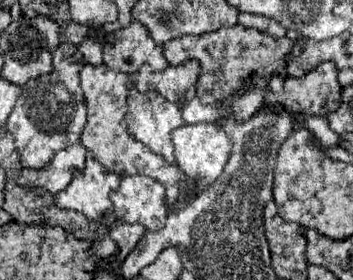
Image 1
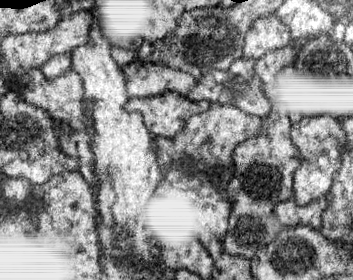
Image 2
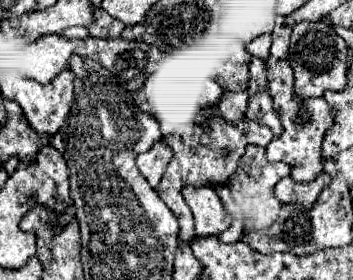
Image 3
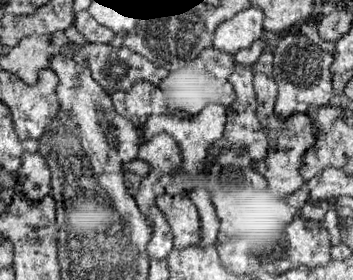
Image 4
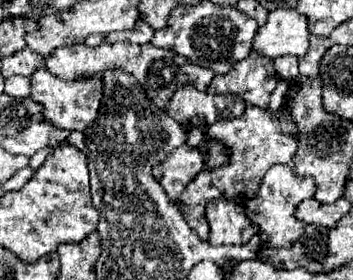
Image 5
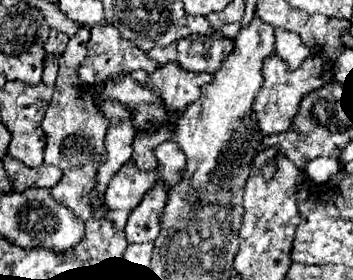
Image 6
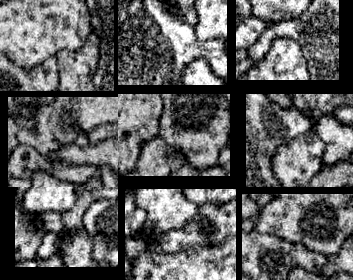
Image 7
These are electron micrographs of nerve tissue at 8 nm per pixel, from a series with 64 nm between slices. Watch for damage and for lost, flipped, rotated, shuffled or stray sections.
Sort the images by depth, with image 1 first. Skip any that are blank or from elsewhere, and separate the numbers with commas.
1, 7, 5, 3, 4, 6, 2

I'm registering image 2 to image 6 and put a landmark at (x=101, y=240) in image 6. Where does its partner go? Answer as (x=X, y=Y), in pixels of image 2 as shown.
(x=233, y=272)

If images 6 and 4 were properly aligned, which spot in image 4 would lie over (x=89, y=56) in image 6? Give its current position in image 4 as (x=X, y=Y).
(x=227, y=81)

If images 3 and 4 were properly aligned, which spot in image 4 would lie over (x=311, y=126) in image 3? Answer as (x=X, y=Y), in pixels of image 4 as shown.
(x=292, y=141)

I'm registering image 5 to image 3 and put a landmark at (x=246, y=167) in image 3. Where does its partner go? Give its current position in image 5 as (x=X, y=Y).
(x=268, y=184)

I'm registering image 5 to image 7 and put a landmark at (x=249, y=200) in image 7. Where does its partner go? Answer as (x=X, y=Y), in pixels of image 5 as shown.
(x=142, y=13)

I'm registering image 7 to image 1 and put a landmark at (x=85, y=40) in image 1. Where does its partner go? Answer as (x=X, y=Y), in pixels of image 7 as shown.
(x=59, y=225)

